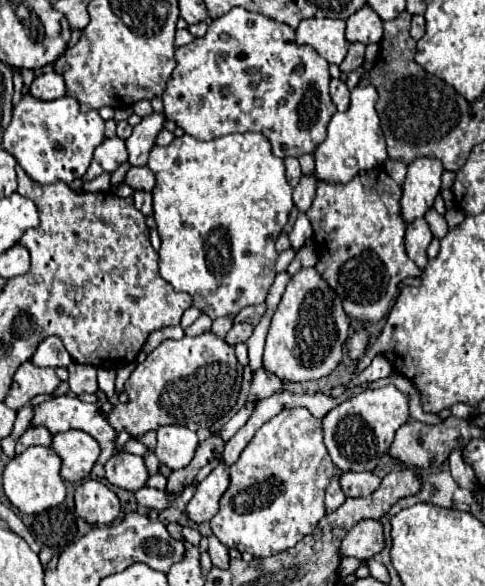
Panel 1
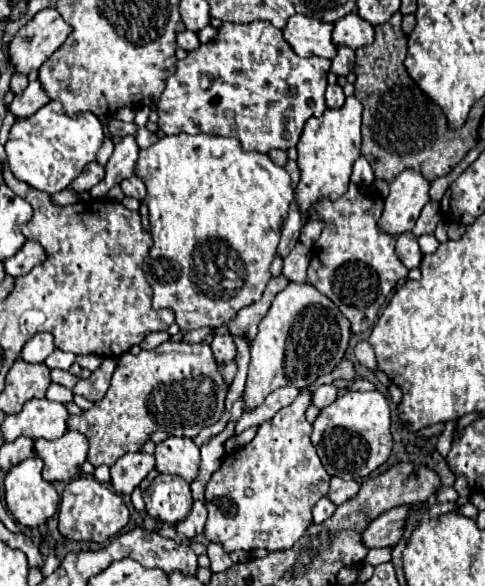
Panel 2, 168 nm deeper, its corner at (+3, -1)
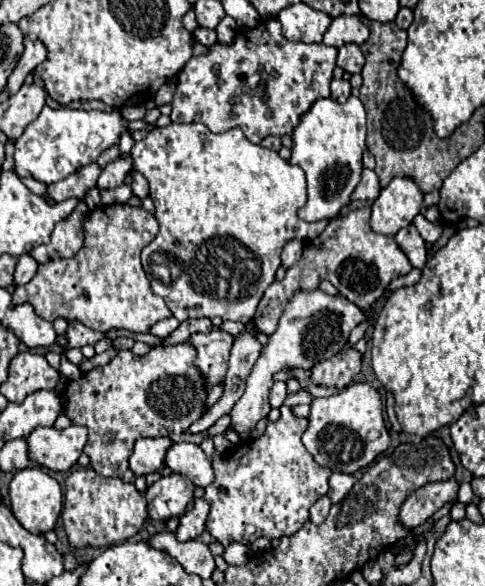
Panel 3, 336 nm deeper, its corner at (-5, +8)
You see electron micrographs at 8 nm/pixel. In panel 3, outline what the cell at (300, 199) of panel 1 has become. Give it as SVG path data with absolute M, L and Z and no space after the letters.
M290 239L282 251L282 265L284 267L294 265L302 257L302 249L304 249L304 243L300 239Z

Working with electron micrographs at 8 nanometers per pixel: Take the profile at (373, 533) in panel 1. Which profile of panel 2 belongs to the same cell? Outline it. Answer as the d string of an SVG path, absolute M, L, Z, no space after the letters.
M414 504L414 506L400 506L392 508L384 514L380 514L366 530L364 530L364 544L368 548L382 548L382 546L394 546L404 534L406 518L412 508L426 508L426 504Z

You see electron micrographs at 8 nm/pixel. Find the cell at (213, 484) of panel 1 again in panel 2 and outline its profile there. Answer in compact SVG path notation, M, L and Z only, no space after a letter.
M194 502L194 506L192 506L192 510L190 510L190 514L182 520L182 522L178 522L176 524L176 532L178 534L182 534L184 538L188 538L188 540L192 540L194 536L198 536L200 532L202 532L202 528L204 528L204 524L206 524L206 506L204 506L204 502Z

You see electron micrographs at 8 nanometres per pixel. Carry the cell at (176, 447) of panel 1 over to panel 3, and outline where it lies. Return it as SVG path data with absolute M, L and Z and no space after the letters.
M174 443L166 453L166 465L180 475L188 475L196 487L206 487L214 479L210 459L196 443Z

